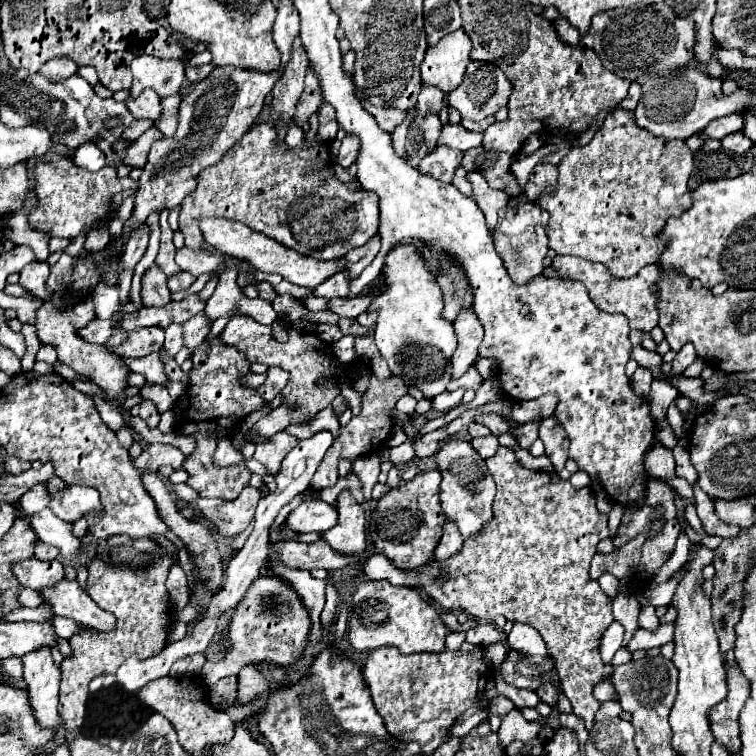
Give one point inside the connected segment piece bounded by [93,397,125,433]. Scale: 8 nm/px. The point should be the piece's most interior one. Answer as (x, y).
(112, 417)

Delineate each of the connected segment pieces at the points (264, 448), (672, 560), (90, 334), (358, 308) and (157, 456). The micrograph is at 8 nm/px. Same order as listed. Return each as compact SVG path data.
M281 431L281 433L273 435L267 443L257 445L255 459L261 461L269 471L277 473L279 467L281 467L281 461L285 459L285 455L287 455L297 443L299 443L297 437L293 437L293 435L287 433L287 431Z
M681 533L679 539L677 539L677 545L675 545L673 555L671 555L671 557L665 561L665 565L653 575L652 580L655 581L655 583L667 581L667 577L671 577L671 573L675 573L675 571L685 563L687 553L689 553L689 545L691 545L691 541L687 539L685 533Z
M93 319L87 327L81 327L77 329L77 335L87 341L87 343L97 343L97 345L105 345L109 341L109 337L113 335L115 331L115 321L107 319L107 321L101 321L101 319Z
M373 289L373 293L369 295L359 295L355 299L329 299L329 311L337 313L339 317L351 317L351 319L357 319L367 307L369 303L373 301L373 295L377 295L377 289Z
M161 443L147 445L147 449L143 449L141 455L133 463L139 471L145 471L145 469L157 471L161 465L171 465L173 469L179 469L177 467L177 449L171 445L161 445Z

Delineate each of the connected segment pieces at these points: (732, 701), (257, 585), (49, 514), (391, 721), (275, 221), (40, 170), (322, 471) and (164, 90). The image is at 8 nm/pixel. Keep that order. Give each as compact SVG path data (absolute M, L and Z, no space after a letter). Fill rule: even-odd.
M733 651L725 657L725 671L727 671L727 697L723 703L717 703L709 711L709 725L715 735L715 739L727 747L727 751L733 751L735 755L741 749L739 741L739 711L743 709L747 697L749 697L749 683L743 679L741 671L735 667Z
M259 577L247 591L245 599L233 613L229 623L229 639L231 649L227 657L215 665L203 665L201 677L207 685L215 685L225 675L237 675L245 665L257 661L269 661L275 665L291 665L295 663L307 643L311 619L303 601L299 601L297 593L277 577Z
M45 509L35 515L25 515L23 511L17 511L17 517L27 519L31 529L37 533L37 537L47 543L55 545L61 551L61 557L65 561L71 561L73 555L77 555L77 549L81 547L81 541L73 537L71 533L71 523L59 519L51 509Z
M467 641L455 651L421 653L421 655L401 655L401 651L397 651L395 647L379 647L367 655L363 667L365 683L371 691L379 715L385 721L387 731L401 741L417 741L425 755L433 755L433 751L449 739L447 731L455 723L455 719L467 707L483 699L487 675L491 675L491 667L483 661L483 647L471 645Z
M269 123L253 125L225 155L219 163L207 167L197 177L197 187L181 203L179 229L185 235L185 247L199 249L203 245L201 229L197 227L199 219L205 217L225 217L233 221L247 223L255 231L277 239L281 245L295 249L301 255L309 255L321 261L337 261L345 257L351 249L365 245L371 237L377 235L379 225L379 199L375 193L365 189L351 189L341 183L333 169L333 157L329 149L329 139L315 137L313 141L303 139L295 149L289 149L279 141L277 131Z
M57 159L57 163L41 163L35 161L35 195L39 199L39 207L31 211L29 221L35 229L51 233L53 237L75 239L81 229L91 229L97 221L111 219L111 199L115 193L133 189L135 181L129 177L117 177L117 169L105 165L101 171L91 173L81 167L73 167L73 163L65 163L65 159Z
M371 375L369 391L363 395L361 415L353 417L347 427L341 427L341 435L333 441L331 449L327 451L325 459L321 461L321 467L317 467L317 473L315 473L313 483L311 483L313 489L325 489L325 487L333 487L333 483L337 483L337 461L341 457L357 459L359 455L365 455L365 453L383 449L383 445L387 441L387 433L391 433L391 427L393 427L393 421L389 417L389 411L395 407L395 403L403 395L407 395L407 385L401 383L401 379L391 377L387 381L379 381L375 375Z
M141 55L131 61L133 87L131 95L139 95L151 87L159 97L177 95L185 83L185 63L179 59L159 59L153 55Z

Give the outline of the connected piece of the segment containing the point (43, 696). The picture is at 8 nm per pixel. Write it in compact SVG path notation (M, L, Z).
M49 647L35 649L27 653L23 659L23 681L29 689L29 701L33 713L43 727L55 727L55 743L65 739L65 727L61 725L61 717L57 713L57 693L61 671L51 657Z

